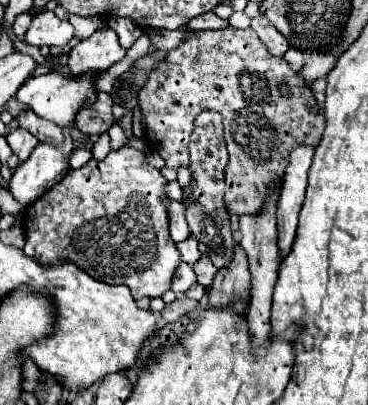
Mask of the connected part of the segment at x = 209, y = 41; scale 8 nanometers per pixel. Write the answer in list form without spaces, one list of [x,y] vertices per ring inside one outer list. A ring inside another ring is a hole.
[[[226,27],[226,29],[218,29],[218,31],[194,31],[194,35],[190,35],[186,39],[186,43],[182,43],[178,49],[170,51],[166,55],[166,59],[152,71],[148,83],[142,87],[140,95],[138,95],[138,107],[142,109],[142,115],[144,115],[144,123],[146,123],[146,133],[144,133],[144,139],[146,143],[150,145],[152,151],[156,151],[164,161],[166,161],[166,167],[172,167],[172,169],[180,169],[180,167],[188,167],[190,169],[190,157],[188,157],[188,143],[190,143],[190,135],[192,135],[192,129],[194,129],[194,119],[202,113],[202,111],[218,111],[222,115],[222,123],[224,123],[224,139],[226,139],[226,147],[228,147],[228,155],[230,155],[230,161],[226,165],[226,193],[224,193],[224,203],[226,203],[226,209],[232,211],[234,215],[242,217],[242,215],[256,215],[262,211],[264,203],[266,203],[266,197],[282,183],[284,179],[284,171],[290,163],[288,155],[294,147],[316,147],[322,139],[322,131],[324,131],[324,111],[316,111],[318,107],[318,101],[314,97],[314,93],[304,85],[304,81],[290,69],[290,65],[282,59],[282,57],[274,57],[270,55],[270,51],[264,47],[264,43],[258,39],[258,35],[252,31],[252,29],[234,29],[234,27]],[[280,83],[288,83],[292,87],[292,95],[290,97],[282,97],[278,93],[278,85]]]

